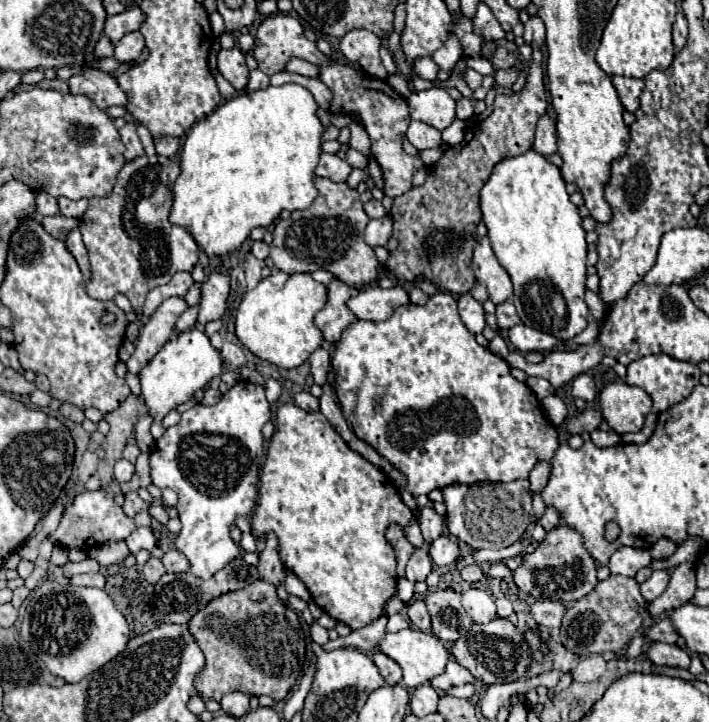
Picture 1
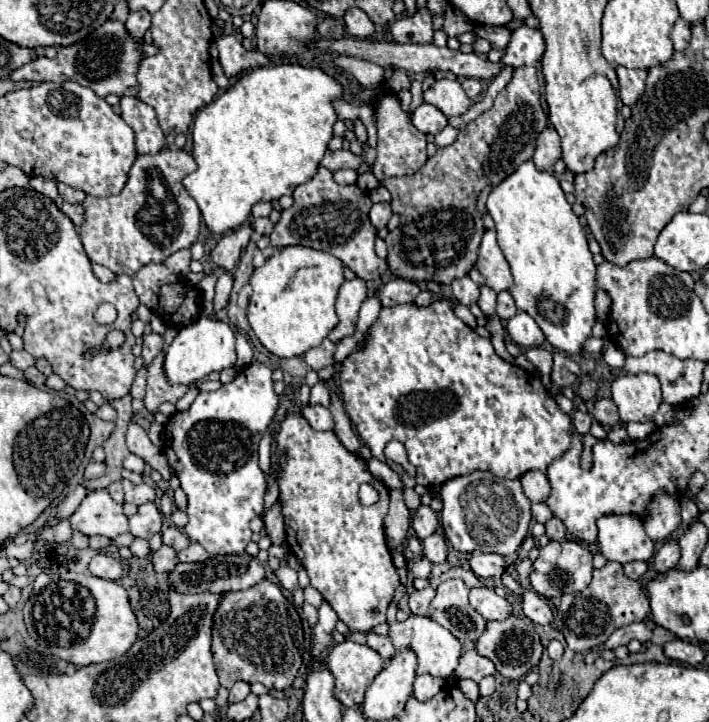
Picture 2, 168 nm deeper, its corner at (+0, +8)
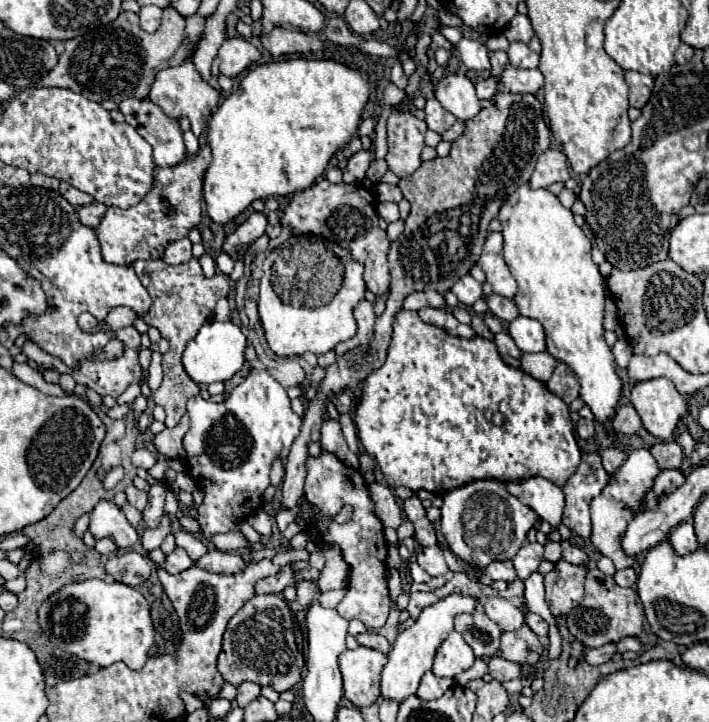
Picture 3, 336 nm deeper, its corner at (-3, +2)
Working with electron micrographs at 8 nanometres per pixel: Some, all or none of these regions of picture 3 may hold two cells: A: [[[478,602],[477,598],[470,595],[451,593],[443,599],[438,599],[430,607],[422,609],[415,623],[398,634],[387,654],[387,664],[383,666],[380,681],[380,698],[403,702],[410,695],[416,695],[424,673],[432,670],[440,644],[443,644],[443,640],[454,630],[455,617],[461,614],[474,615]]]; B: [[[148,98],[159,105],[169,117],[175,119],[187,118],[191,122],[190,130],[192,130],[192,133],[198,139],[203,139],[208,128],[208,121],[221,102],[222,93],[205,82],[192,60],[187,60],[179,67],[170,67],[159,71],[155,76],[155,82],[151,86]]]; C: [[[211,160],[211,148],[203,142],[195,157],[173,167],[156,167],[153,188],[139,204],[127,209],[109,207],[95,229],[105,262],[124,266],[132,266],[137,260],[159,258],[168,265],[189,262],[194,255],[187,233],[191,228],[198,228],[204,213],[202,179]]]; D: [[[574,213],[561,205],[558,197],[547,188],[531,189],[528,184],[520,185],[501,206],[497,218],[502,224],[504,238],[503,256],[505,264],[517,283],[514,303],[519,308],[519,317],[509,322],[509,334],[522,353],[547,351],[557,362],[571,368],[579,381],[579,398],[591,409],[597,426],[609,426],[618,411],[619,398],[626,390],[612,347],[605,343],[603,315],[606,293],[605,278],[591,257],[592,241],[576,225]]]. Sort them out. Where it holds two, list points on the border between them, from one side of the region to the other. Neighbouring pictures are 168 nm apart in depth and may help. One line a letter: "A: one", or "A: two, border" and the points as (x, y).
A: one
B: one
C: two, border (186, 237), (183, 236), (169, 242), (161, 255), (162, 257)
D: two, border (520, 315), (534, 318), (540, 324), (544, 333), (546, 350)

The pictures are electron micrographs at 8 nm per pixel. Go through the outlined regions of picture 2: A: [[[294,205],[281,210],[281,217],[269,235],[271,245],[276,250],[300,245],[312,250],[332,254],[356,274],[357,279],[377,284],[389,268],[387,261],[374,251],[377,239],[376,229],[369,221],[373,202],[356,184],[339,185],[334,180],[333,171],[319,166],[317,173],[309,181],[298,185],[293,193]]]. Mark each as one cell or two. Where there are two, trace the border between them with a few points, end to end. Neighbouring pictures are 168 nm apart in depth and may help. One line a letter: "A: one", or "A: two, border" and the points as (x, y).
A: one

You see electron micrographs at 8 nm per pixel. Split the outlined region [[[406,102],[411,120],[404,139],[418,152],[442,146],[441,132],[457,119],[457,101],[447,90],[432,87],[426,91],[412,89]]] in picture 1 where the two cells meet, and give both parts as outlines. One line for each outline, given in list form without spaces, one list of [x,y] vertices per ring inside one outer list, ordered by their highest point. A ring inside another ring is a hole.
[[[432,87],[426,91],[412,89],[406,102],[411,120],[428,123],[440,132],[457,119],[457,101],[443,88]]]
[[[410,120],[404,139],[414,145],[418,152],[442,146],[441,132],[422,121]]]

